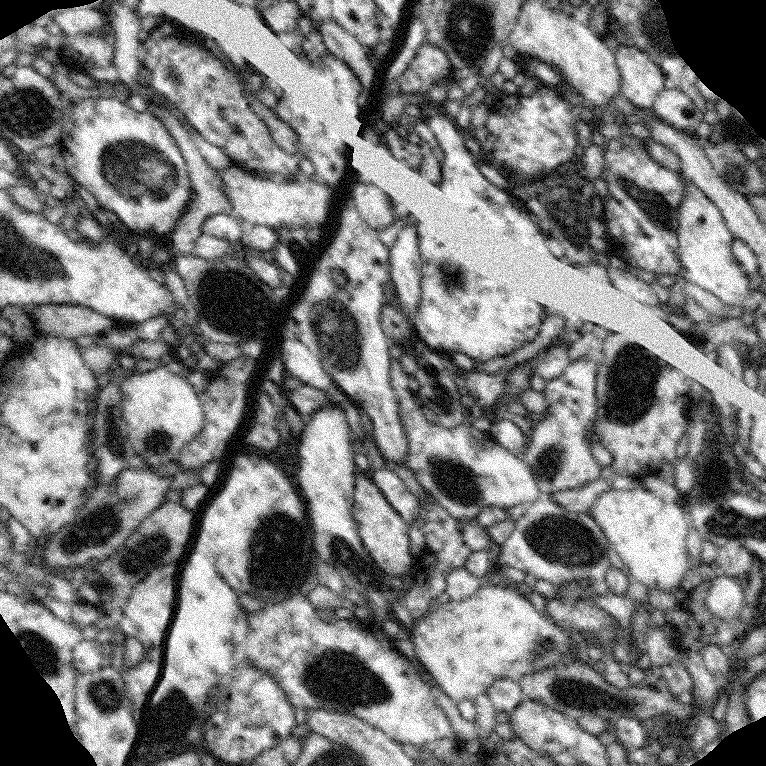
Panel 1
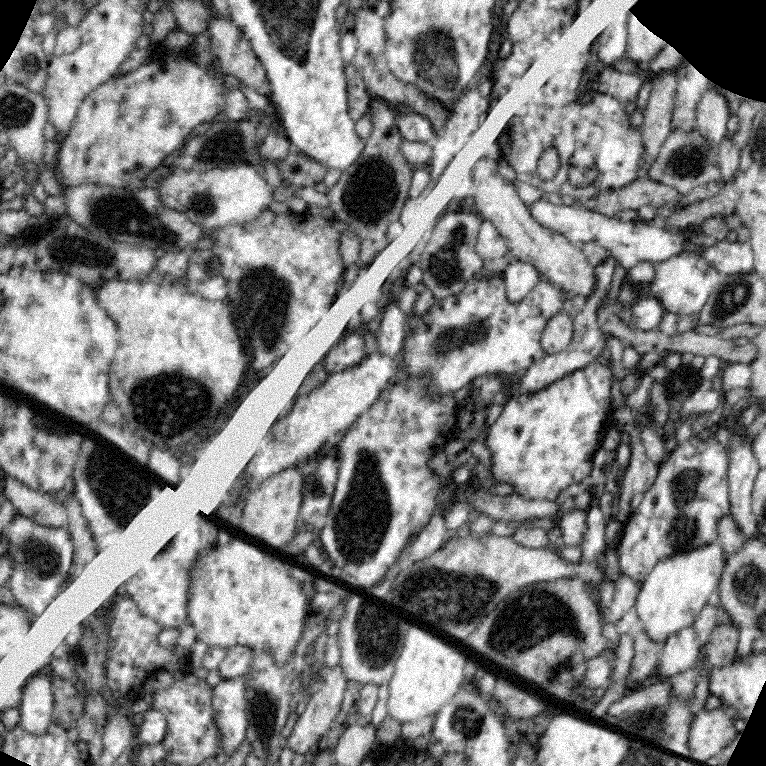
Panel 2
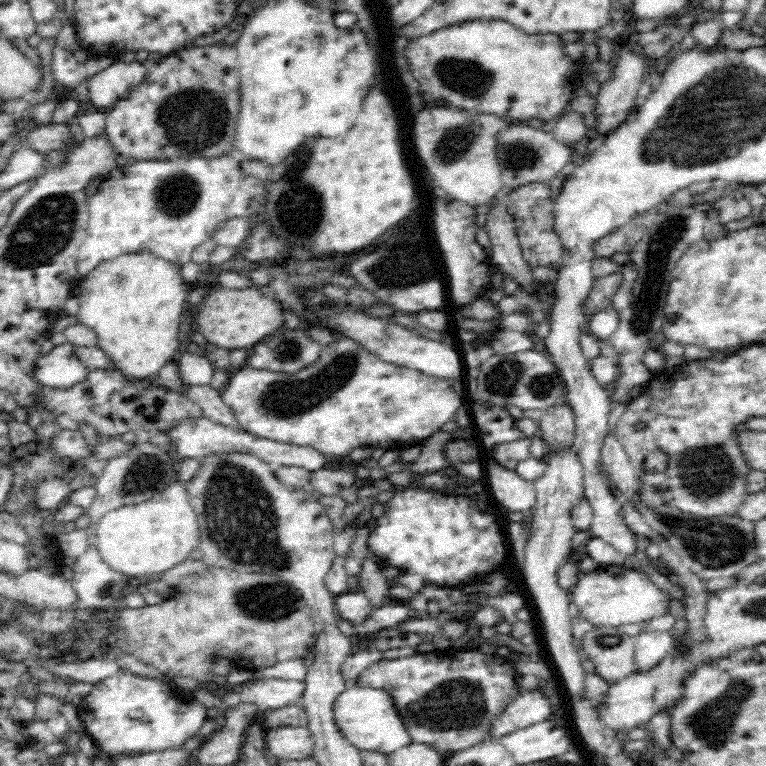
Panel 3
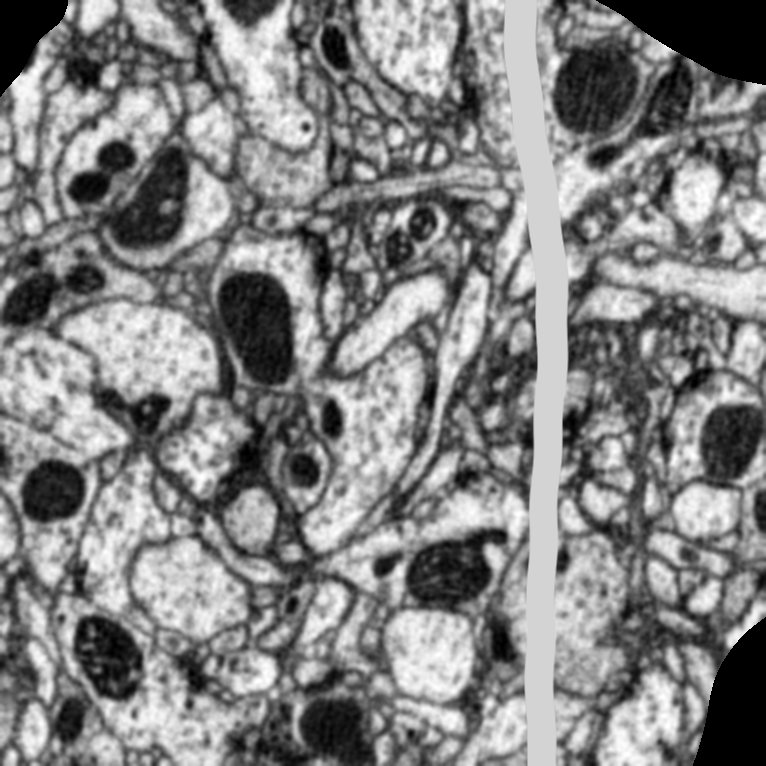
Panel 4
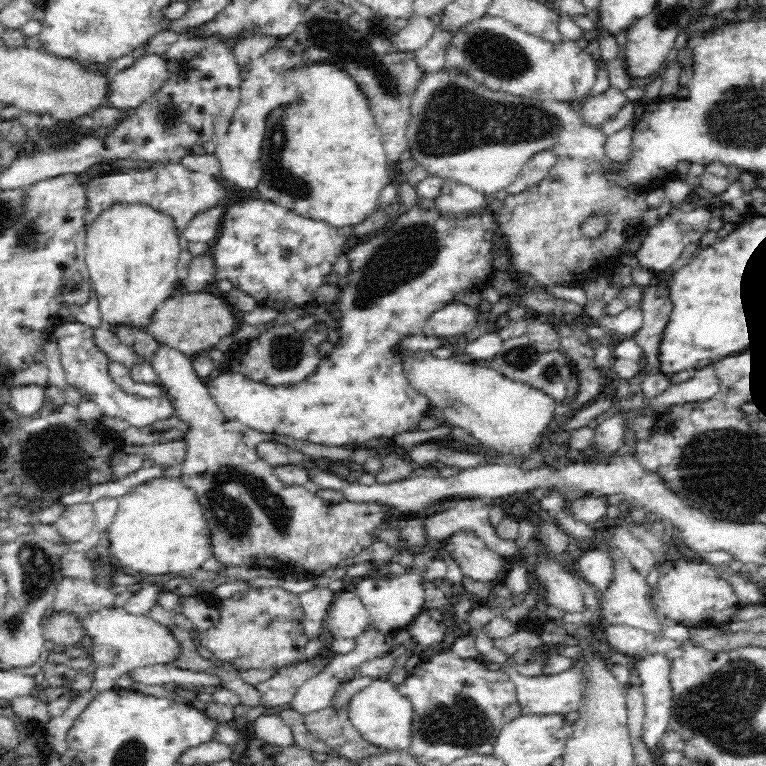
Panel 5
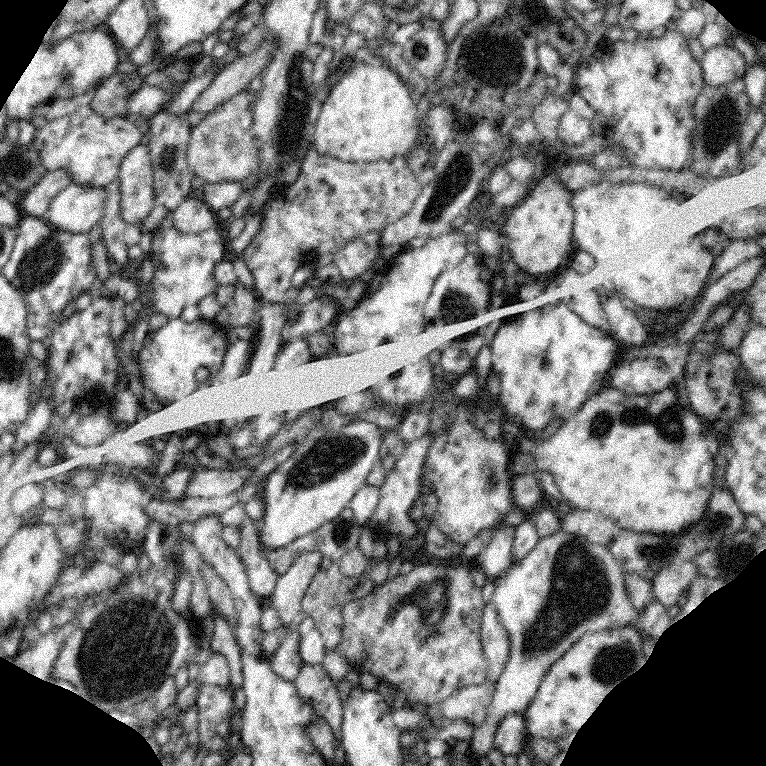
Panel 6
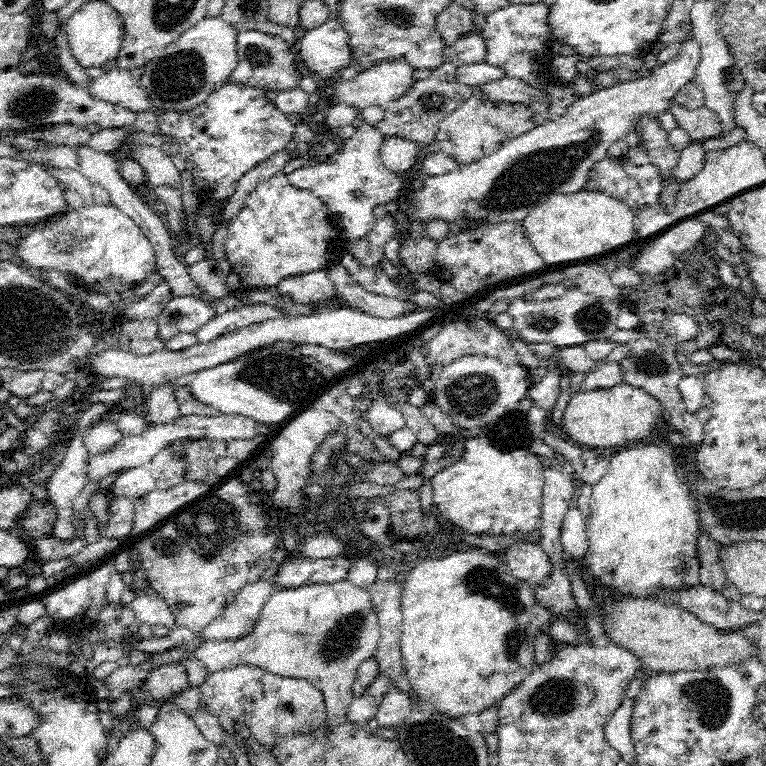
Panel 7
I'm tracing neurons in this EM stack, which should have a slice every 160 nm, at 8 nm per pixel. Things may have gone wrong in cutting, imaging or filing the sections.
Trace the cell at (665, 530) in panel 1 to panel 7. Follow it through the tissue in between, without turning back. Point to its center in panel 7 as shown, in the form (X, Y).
(585, 235)

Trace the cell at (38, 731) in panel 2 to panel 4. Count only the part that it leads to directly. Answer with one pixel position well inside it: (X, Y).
(33, 730)

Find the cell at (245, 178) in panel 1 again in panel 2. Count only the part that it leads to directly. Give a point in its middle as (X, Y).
(560, 260)

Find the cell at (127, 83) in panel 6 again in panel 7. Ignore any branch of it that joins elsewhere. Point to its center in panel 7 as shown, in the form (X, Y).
(453, 20)

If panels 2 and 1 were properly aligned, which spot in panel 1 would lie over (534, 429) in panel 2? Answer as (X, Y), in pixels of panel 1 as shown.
(450, 294)

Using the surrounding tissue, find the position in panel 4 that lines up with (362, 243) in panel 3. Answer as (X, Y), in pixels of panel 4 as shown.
(227, 376)

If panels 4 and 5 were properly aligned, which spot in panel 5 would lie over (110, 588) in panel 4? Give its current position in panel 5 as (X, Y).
(101, 209)

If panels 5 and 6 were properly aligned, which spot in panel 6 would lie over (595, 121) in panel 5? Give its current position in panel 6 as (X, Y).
(501, 707)

